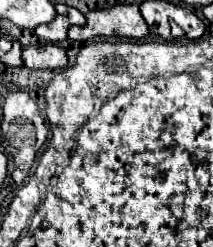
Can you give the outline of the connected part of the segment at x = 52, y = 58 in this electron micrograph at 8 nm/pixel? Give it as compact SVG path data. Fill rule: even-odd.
M48 44L44 48L24 48L22 52L24 58L24 66L30 70L56 70L56 68L66 68L68 58L66 58L66 50L60 48L58 44Z

